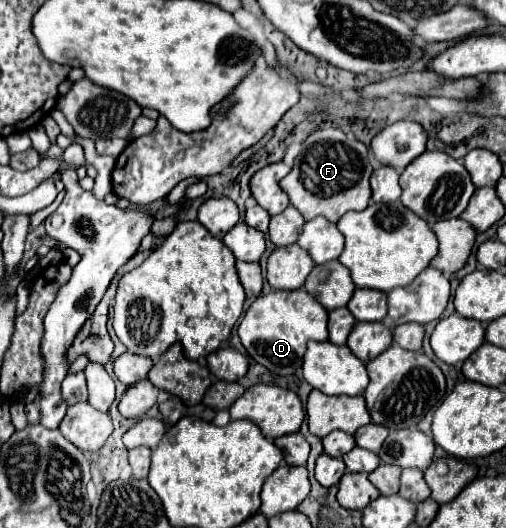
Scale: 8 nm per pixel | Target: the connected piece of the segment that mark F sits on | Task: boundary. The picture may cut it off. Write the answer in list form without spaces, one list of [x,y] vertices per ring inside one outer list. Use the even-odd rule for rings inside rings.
[[[319,129],[305,139],[291,173],[281,179],[281,189],[305,221],[323,215],[331,223],[337,223],[347,211],[363,211],[367,207],[371,199],[371,171],[369,151],[361,141],[351,141],[341,129]]]

